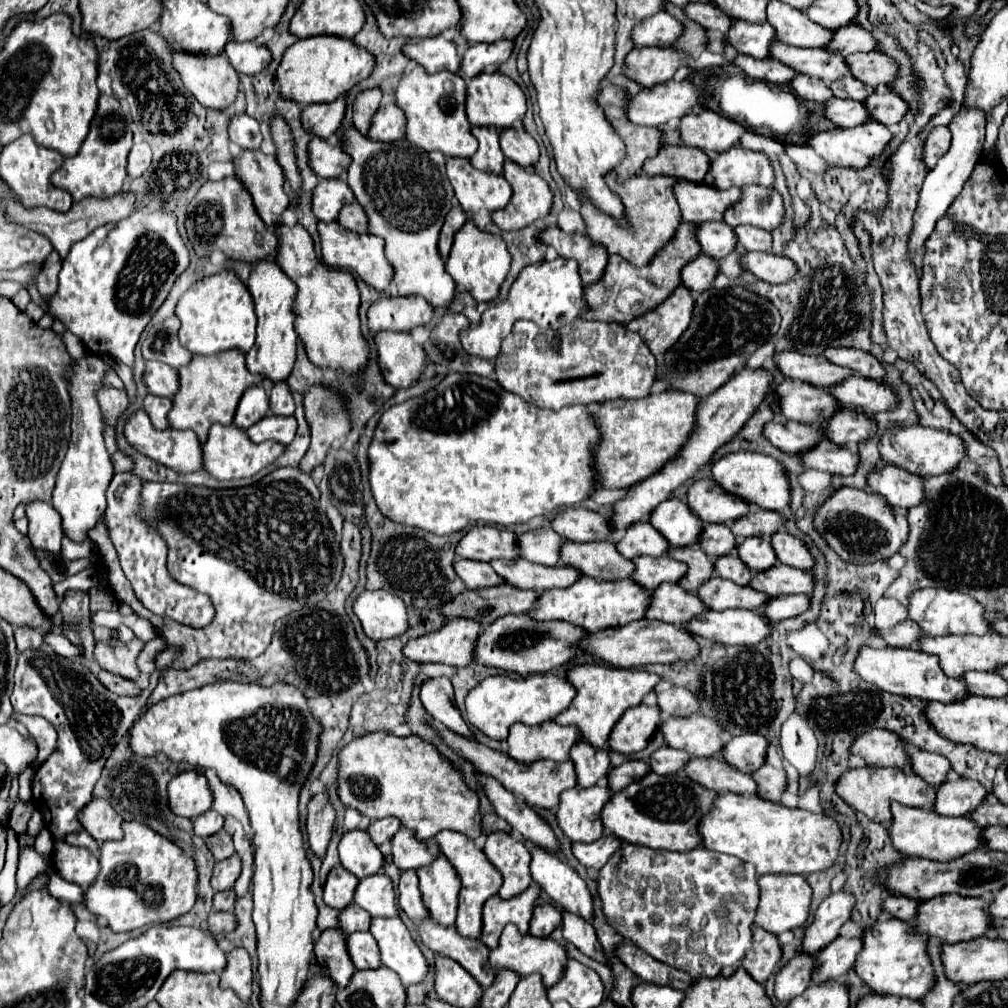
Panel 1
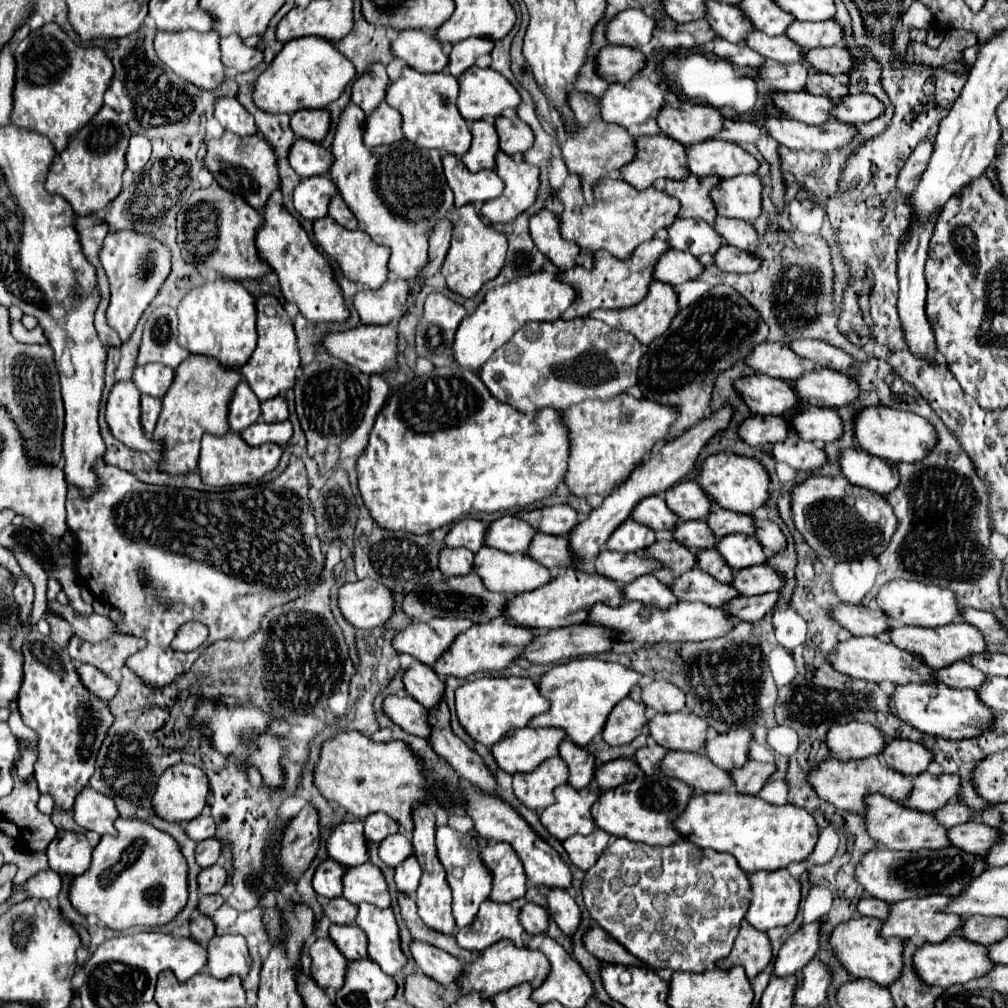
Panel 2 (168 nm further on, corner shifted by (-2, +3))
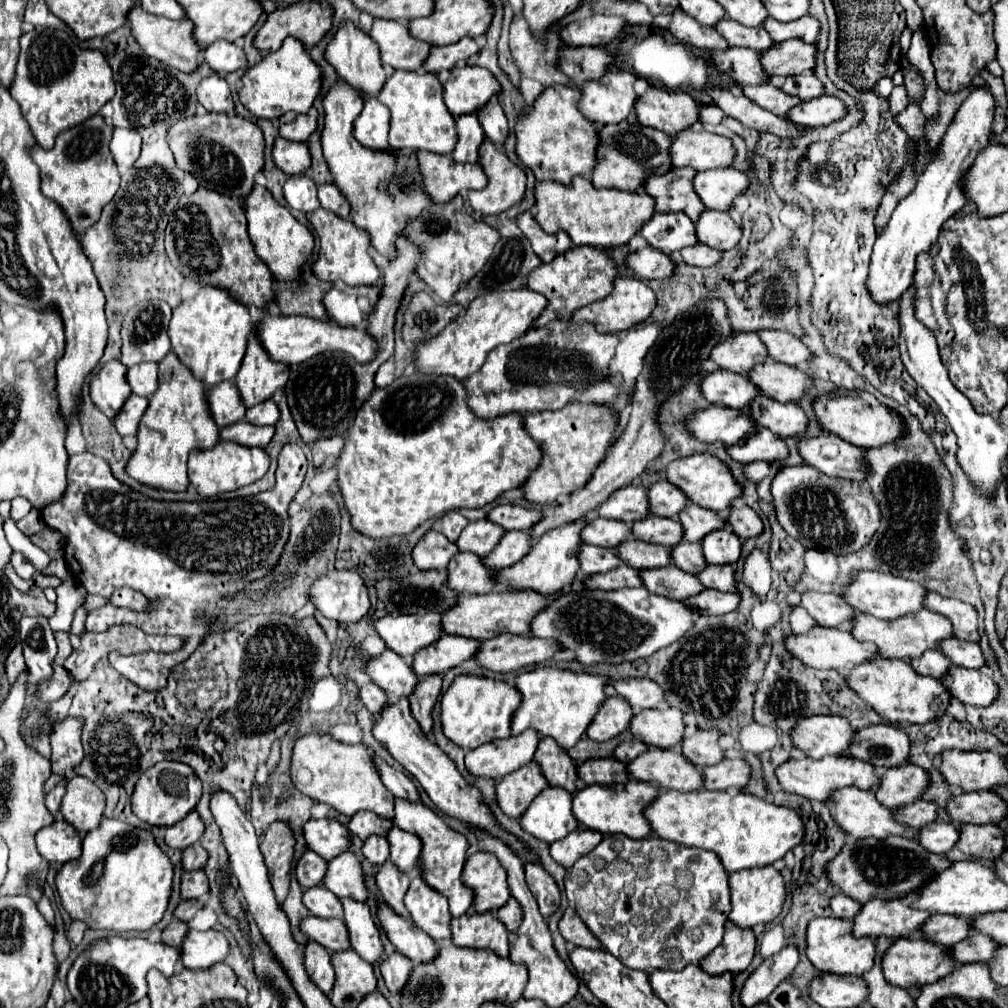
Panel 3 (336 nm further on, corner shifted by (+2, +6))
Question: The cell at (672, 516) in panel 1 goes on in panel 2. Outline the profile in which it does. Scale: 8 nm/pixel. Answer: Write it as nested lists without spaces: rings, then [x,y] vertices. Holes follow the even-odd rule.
[[[651,495],[651,497],[641,499],[641,503],[637,503],[637,507],[631,511],[631,519],[641,525],[651,527],[653,531],[673,529],[679,521],[665,505],[663,495]]]

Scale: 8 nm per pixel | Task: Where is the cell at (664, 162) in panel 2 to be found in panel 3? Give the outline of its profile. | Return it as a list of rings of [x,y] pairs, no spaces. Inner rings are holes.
[[[619,122],[609,126],[599,126],[601,146],[599,146],[599,162],[593,170],[591,182],[597,188],[617,188],[627,192],[641,190],[641,184],[645,184],[645,176],[657,174],[657,172],[669,172],[669,144],[671,138],[655,128],[641,126],[639,122]]]

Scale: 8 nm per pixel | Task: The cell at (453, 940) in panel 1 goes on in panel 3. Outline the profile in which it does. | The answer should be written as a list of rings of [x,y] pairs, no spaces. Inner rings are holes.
[[[389,860],[389,862],[385,862],[383,868],[379,870],[379,874],[377,874],[377,884],[379,884],[379,890],[381,890],[383,898],[385,898],[385,902],[387,902],[395,912],[399,912],[399,916],[409,918],[409,912],[405,912],[405,902],[403,902],[405,892],[407,892],[407,888],[409,888],[409,876],[403,874],[403,872],[399,872],[399,870],[391,864],[391,860]]]

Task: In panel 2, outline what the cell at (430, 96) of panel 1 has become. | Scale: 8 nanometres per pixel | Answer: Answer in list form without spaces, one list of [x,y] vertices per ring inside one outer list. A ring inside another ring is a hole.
[[[403,67],[401,79],[389,85],[385,101],[395,107],[401,117],[401,129],[407,141],[427,147],[427,149],[439,149],[451,155],[461,157],[471,143],[467,121],[461,119],[457,111],[457,91],[459,83],[453,75],[441,71],[441,73],[419,73],[411,67]]]

